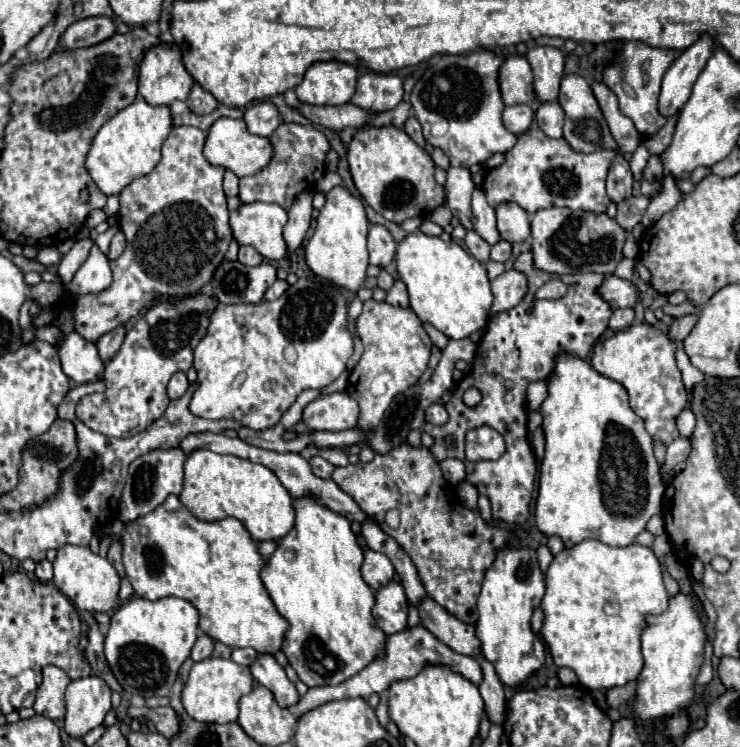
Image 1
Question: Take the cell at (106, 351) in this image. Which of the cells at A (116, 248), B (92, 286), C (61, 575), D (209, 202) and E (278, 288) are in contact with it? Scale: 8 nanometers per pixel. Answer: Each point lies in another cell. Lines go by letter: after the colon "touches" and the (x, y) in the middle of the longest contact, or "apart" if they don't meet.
A: apart
B: apart
C: apart
D: touches (111, 330)
E: apart

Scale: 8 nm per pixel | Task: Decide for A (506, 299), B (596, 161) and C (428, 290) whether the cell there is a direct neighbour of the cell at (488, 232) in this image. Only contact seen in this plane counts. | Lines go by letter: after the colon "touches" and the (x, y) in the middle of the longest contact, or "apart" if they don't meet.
A: apart
B: touches (486, 198)
C: apart

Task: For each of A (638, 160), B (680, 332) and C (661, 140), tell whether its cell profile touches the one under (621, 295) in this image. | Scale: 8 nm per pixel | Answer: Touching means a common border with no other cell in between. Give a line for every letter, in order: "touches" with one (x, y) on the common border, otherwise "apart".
A: apart
B: apart
C: apart

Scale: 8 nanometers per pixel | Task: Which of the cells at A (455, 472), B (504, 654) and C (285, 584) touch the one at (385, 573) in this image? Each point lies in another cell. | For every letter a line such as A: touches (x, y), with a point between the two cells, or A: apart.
A: apart
B: apart
C: touches (361, 574)

